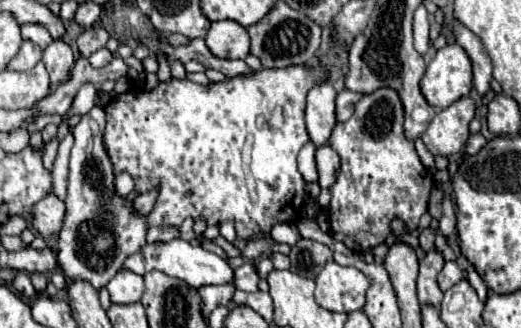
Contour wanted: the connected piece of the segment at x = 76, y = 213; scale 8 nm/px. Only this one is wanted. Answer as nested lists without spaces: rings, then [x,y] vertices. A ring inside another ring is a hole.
[[[93,107],[71,129],[73,129],[75,143],[71,149],[69,191],[65,199],[65,221],[57,241],[57,257],[61,261],[63,273],[69,279],[87,281],[99,291],[119,271],[123,261],[145,245],[145,235],[147,235],[145,217],[133,215],[131,203],[125,203],[121,197],[113,193],[115,191],[113,165],[101,141],[105,129],[103,109]]]

